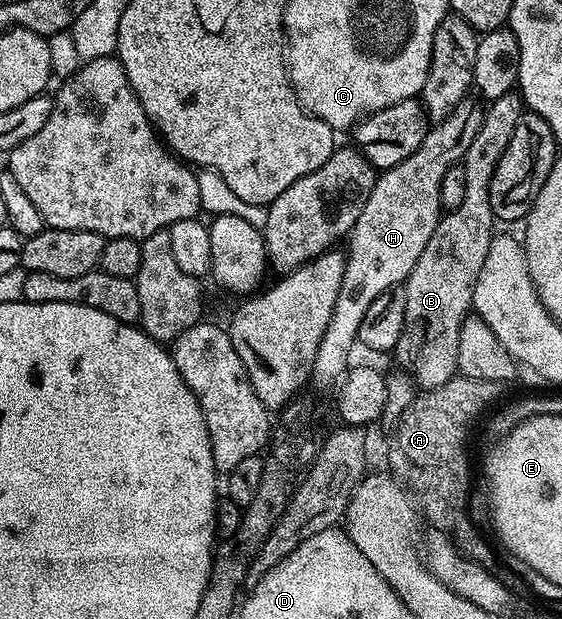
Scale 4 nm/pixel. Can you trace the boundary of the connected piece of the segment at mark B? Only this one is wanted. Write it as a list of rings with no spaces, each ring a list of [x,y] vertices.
[[[514,90],[485,105],[476,138],[472,138],[472,146],[468,146],[460,161],[464,170],[464,202],[439,219],[432,238],[428,238],[428,246],[424,246],[424,254],[416,258],[416,266],[412,266],[412,274],[406,279],[404,330],[393,355],[398,356],[403,364],[399,365],[414,377],[419,389],[443,386],[458,372],[460,330],[471,315],[476,278],[480,278],[488,246],[496,234],[490,201],[492,174],[500,162],[500,154],[504,154],[512,140],[512,130],[523,111],[522,97]]]

